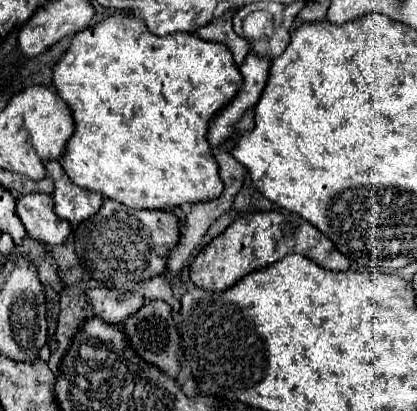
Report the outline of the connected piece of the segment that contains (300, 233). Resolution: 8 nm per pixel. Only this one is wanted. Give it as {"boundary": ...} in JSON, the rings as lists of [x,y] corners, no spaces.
{"boundary":[[[257,212],[231,222],[217,238],[213,238],[193,260],[191,280],[197,288],[223,292],[249,272],[261,270],[287,254],[301,254],[327,270],[349,270],[349,260],[337,252],[333,242],[313,224],[291,212]]]}

